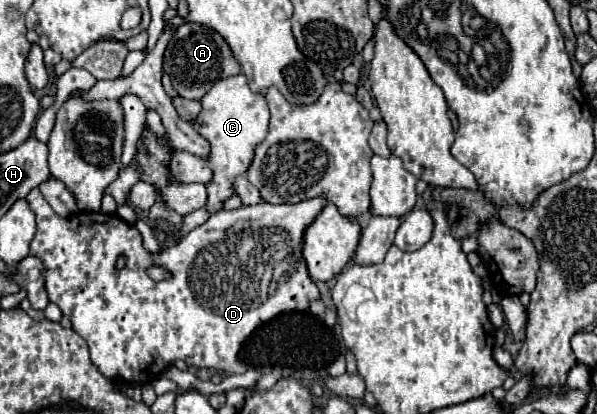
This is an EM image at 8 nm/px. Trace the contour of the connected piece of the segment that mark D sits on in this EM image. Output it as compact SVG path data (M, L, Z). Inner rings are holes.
M38 188L28 192L26 200L36 214L38 226L30 244L30 254L38 256L44 264L44 286L48 298L64 316L70 318L72 328L90 348L92 364L108 380L122 378L144 386L160 378L176 360L186 360L188 366L196 368L214 368L226 376L244 374L248 366L238 360L238 352L258 326L284 312L306 312L310 302L320 300L320 290L308 276L308 266L304 264L302 244L304 228L308 228L308 224L312 224L312 220L316 220L320 210L328 204L324 196L302 200L298 204L260 202L238 210L218 210L202 226L182 236L178 244L170 248L164 248L164 242L170 240L170 236L164 230L154 228L154 236L160 242L160 250L156 254L144 250L138 228L124 222L118 214L78 212L70 218L62 218L52 210ZM118 256L126 258L122 270L116 268ZM152 262L160 262L166 270L170 270L172 278L154 282L146 274L146 268Z

